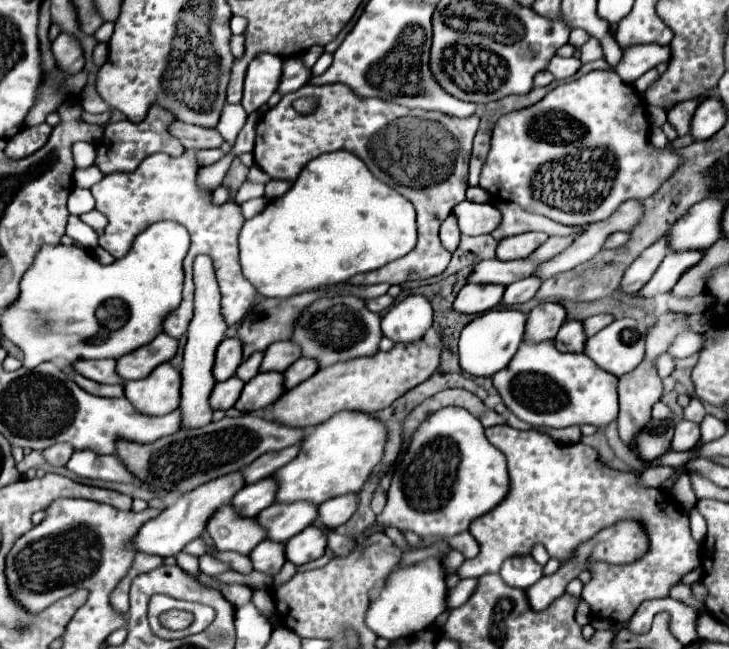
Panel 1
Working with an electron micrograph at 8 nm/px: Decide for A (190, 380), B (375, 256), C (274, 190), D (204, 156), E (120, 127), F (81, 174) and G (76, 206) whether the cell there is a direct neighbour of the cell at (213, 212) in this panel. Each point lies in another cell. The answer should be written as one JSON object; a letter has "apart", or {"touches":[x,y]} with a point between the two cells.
{"A":{"touches":[194,290]},"B":{"touches":[240,263]},"C":"apart","D":{"touches":[197,159]},"E":{"touches":[144,159]},"F":{"touches":[96,183]},"G":{"touches":[93,197]}}

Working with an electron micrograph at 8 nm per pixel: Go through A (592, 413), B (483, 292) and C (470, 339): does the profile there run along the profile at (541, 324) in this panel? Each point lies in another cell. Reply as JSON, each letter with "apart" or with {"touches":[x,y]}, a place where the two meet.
{"A":{"touches":[538,342]},"B":"apart","C":{"touches":[525,326]}}

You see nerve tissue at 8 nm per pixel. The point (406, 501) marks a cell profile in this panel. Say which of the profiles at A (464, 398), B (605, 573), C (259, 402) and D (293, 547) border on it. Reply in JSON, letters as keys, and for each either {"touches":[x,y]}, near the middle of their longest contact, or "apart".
{"A":{"touches":[463,409]},"B":{"touches":[508,478]},"C":"apart","D":"apart"}

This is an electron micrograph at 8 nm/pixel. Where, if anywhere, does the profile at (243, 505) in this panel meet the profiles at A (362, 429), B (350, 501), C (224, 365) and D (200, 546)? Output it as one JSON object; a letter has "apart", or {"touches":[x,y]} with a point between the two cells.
{"A":{"touches":[277,487]},"B":"apart","C":"apart","D":"apart"}

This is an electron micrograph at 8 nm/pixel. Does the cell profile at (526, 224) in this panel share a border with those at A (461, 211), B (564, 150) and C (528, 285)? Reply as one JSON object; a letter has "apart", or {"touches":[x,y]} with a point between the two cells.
{"A":{"touches":[501,216]},"B":{"touches":[521,207]},"C":"apart"}

